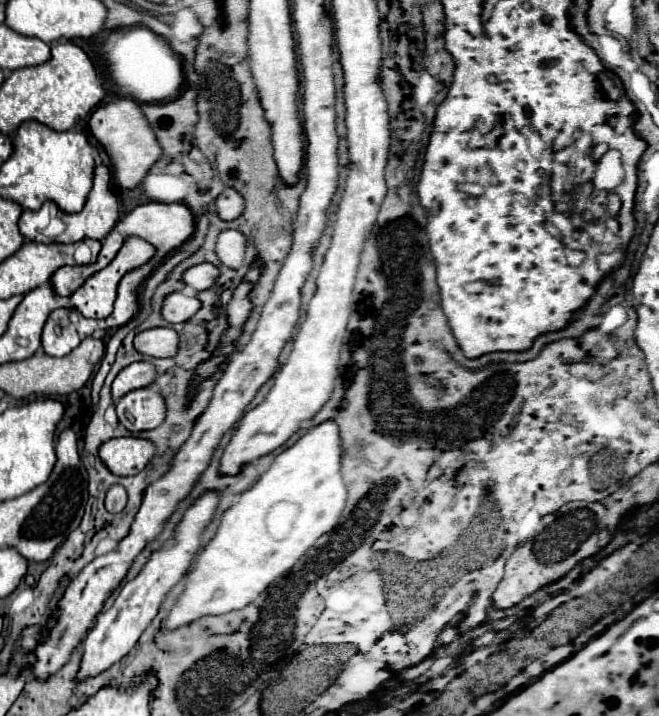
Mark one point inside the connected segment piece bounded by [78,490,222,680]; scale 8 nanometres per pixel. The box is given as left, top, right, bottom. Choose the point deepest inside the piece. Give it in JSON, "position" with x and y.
{"position":[116,631]}

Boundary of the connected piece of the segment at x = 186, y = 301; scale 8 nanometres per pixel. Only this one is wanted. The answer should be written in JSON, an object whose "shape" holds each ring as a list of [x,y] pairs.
{"shape":[[[172,292],[162,302],[162,318],[170,324],[186,322],[200,310],[200,300],[196,296],[188,296],[184,292]]]}

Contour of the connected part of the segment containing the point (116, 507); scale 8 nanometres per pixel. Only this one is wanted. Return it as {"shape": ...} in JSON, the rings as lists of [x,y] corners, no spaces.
{"shape":[[[116,484],[116,486],[112,486],[112,488],[106,492],[106,510],[112,512],[112,514],[122,512],[124,506],[126,506],[126,500],[128,500],[126,490],[124,490],[120,484]]]}

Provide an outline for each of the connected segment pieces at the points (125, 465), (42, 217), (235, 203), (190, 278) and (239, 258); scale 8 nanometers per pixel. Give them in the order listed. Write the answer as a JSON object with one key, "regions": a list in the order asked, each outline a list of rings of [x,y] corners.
{"regions":[[[[112,438],[100,446],[100,460],[118,476],[132,476],[144,470],[154,456],[156,448],[150,440],[142,438]]],[[[42,206],[40,210],[24,210],[20,216],[20,232],[26,240],[34,240],[34,242],[46,242],[46,236],[42,234],[42,230],[46,228],[46,206]]],[[[226,188],[216,198],[216,208],[218,208],[218,216],[222,220],[234,220],[234,218],[238,218],[242,214],[244,200],[242,200],[242,196],[234,188]]],[[[196,264],[182,274],[182,280],[186,286],[202,292],[202,290],[208,290],[210,286],[214,286],[218,276],[220,276],[220,270],[214,264]]],[[[224,230],[216,242],[216,256],[220,262],[232,270],[238,270],[244,262],[246,236],[238,230]]]]}

